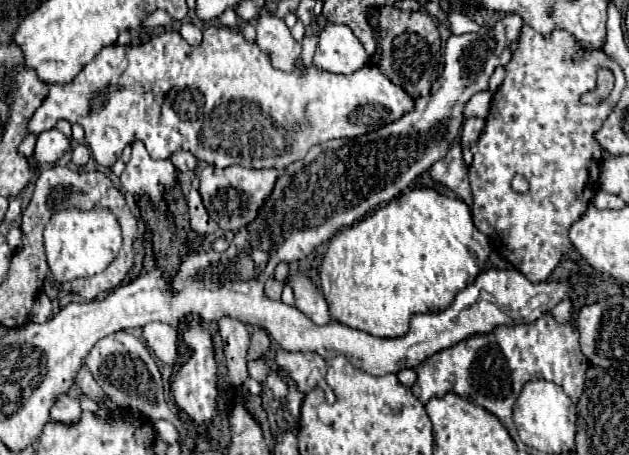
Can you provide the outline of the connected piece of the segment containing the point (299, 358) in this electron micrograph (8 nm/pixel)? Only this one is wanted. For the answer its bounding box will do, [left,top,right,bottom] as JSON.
[275,349,327,393]

